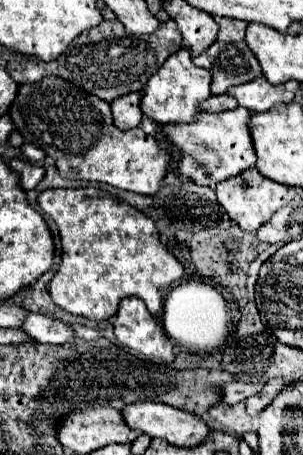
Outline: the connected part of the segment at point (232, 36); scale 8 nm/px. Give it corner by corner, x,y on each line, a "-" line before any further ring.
214,17
214,19
220,27
216,41
222,41
222,43
244,41
244,29
246,29
244,21
236,21
236,19
228,19
228,17

